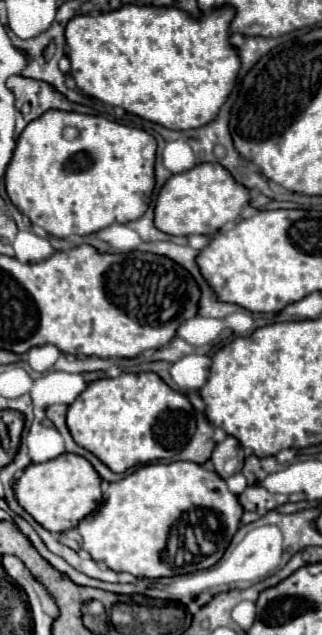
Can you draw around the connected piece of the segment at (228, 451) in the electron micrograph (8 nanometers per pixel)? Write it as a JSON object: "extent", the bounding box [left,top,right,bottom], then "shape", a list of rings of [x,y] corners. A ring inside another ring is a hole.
{"extent":[211,435,243,479],"shape":[[[227,435],[225,441],[217,443],[217,447],[215,447],[213,455],[211,455],[211,461],[213,461],[215,471],[224,479],[238,472],[243,465],[243,460],[240,459],[240,453],[241,445],[239,445],[239,441],[235,437]]]}

